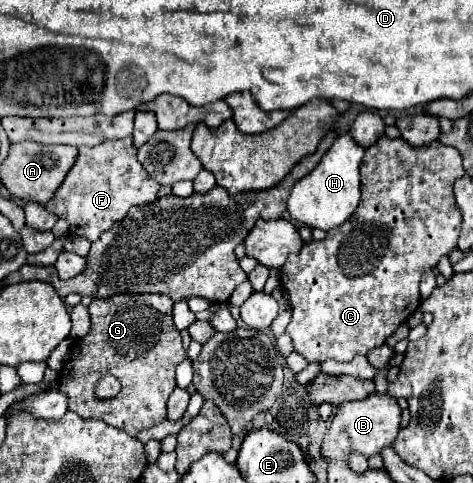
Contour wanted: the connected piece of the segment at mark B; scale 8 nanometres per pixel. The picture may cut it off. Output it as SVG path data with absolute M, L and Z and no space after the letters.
M373 392L363 400L345 402L335 410L335 414L331 418L327 440L323 440L323 456L327 460L333 460L333 458L347 460L351 450L361 452L367 458L373 454L379 454L385 446L391 446L393 440L397 438L399 420L401 420L401 408L397 404L397 398L393 398L389 394Z

